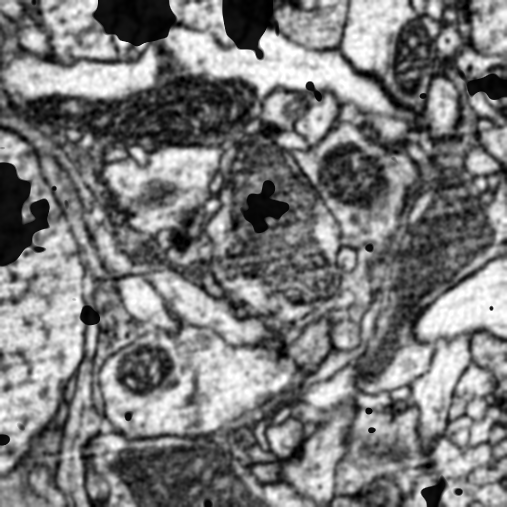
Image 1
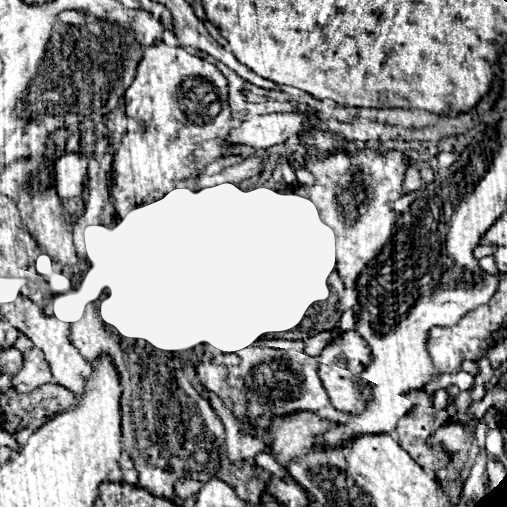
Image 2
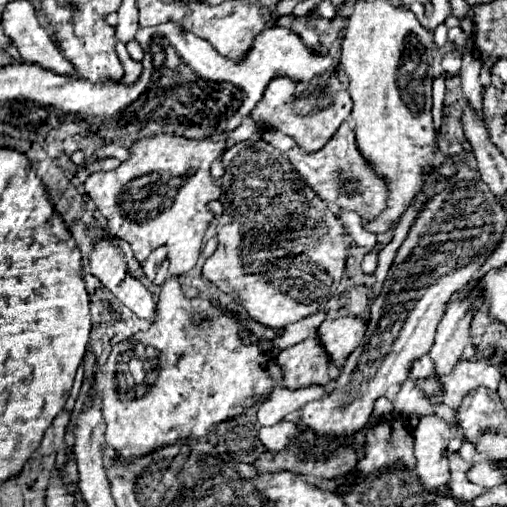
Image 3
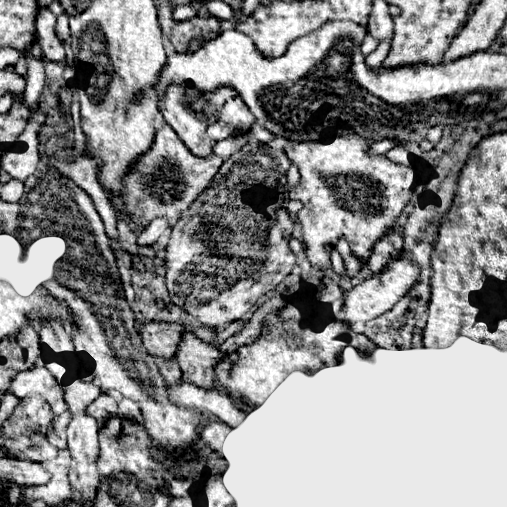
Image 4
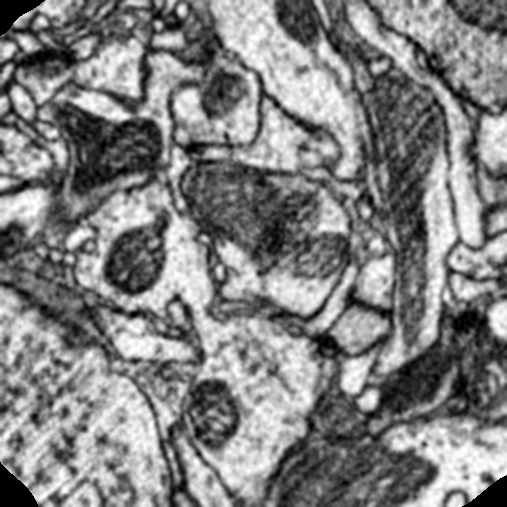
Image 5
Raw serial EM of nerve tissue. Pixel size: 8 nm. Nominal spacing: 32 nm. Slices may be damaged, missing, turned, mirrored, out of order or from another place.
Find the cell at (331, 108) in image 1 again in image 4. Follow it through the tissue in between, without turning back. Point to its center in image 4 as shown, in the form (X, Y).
(197, 119)

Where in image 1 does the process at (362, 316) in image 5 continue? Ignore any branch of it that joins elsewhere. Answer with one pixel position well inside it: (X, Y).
(312, 348)

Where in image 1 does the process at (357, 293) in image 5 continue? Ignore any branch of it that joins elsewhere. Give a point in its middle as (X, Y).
(345, 336)

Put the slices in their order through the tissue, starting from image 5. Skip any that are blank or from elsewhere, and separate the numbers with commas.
5, 3, 4, 2, 1

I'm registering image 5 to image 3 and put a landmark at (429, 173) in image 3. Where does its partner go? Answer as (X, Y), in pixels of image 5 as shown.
(350, 90)

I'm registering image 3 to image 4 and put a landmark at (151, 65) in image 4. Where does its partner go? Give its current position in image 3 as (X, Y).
(355, 64)

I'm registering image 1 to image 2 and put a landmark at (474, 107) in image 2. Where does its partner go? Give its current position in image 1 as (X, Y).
(15, 134)

